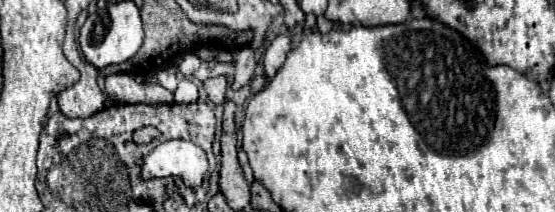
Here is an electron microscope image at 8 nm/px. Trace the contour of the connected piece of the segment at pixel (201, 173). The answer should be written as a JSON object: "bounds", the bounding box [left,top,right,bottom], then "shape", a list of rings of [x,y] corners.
{"bounds":[141,141,209,187],"shape":[[[165,141],[143,157],[141,179],[179,177],[187,187],[201,187],[209,163],[201,147],[189,141]]]}

